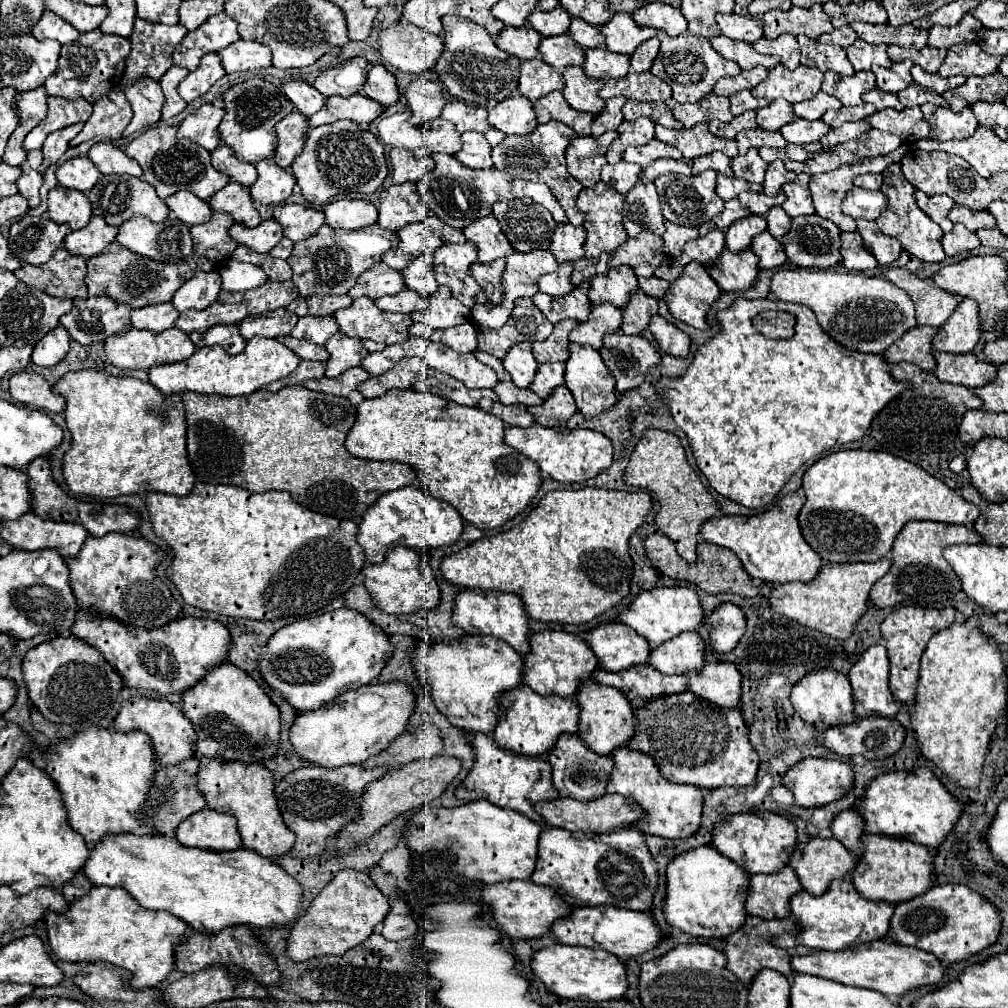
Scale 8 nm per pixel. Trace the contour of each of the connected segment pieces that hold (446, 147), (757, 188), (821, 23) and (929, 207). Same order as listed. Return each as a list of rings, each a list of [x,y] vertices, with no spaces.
[[[442,118],[426,122],[420,128],[426,138],[426,144],[416,150],[416,156],[432,156],[436,152],[456,154],[462,146],[462,140],[460,140],[460,134],[456,132],[456,128]]]
[[[718,174],[718,186],[716,186],[716,194],[722,200],[732,200],[736,198],[740,192],[750,190],[750,192],[762,192],[762,184],[750,184],[744,182],[740,178],[728,178],[724,174]]]
[[[820,4],[810,8],[796,8],[792,6],[788,12],[772,10],[764,14],[764,36],[776,38],[784,32],[788,34],[804,34],[808,38],[818,38],[824,32],[832,32],[832,22],[822,10]]]
[[[914,192],[914,198],[916,198],[916,204],[920,206],[922,212],[926,212],[944,232],[950,232],[952,230],[952,222],[948,218],[948,212],[952,210],[954,206],[954,200],[948,198],[948,196],[928,196],[924,192]]]

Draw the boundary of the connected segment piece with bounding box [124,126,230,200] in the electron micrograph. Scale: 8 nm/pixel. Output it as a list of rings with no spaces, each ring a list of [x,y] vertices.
[[[154,126],[136,136],[128,146],[126,146],[126,156],[134,158],[142,170],[144,170],[144,180],[150,182],[156,188],[156,194],[164,200],[174,192],[180,190],[190,190],[202,200],[210,200],[214,192],[218,192],[226,182],[226,174],[218,172],[210,164],[210,152],[202,148],[196,142],[190,142],[188,138],[178,138],[174,126]]]

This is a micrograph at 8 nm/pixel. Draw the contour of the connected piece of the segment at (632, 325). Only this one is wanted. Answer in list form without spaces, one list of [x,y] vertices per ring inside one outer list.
[[[642,290],[630,296],[628,306],[622,308],[622,326],[620,330],[628,336],[638,336],[648,328],[652,316],[658,314],[658,300],[644,294]]]

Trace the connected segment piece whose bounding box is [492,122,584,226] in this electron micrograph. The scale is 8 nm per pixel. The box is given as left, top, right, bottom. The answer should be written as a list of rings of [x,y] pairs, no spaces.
[[[560,122],[538,124],[536,130],[530,134],[506,136],[498,146],[492,148],[492,160],[498,170],[504,170],[506,174],[510,174],[514,178],[522,178],[522,180],[530,180],[530,182],[544,182],[552,190],[552,194],[556,196],[560,206],[564,208],[570,222],[574,226],[580,226],[584,222],[584,214],[578,210],[576,198],[578,198],[582,186],[568,174],[566,160],[564,160],[564,152],[574,136],[576,136],[576,132],[566,124],[560,124]]]

